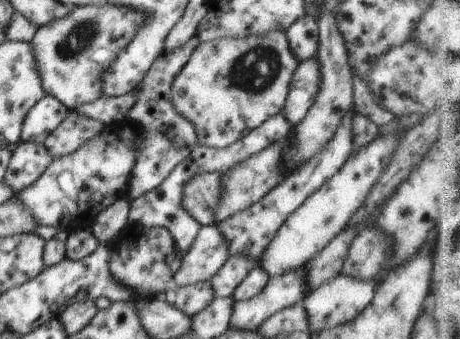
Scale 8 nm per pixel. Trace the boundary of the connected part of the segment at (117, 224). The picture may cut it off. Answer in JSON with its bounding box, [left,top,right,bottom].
[90,199,130,243]

